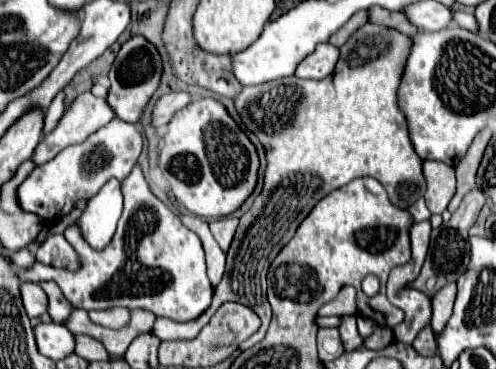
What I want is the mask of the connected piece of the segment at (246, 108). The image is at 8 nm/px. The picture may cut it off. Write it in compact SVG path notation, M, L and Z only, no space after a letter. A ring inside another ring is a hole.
M364 24L340 46L340 60L328 78L298 80L296 76L288 76L242 88L234 98L242 130L256 134L266 150L262 192L240 218L228 250L226 272L214 290L212 306L200 318L192 320L190 326L186 322L156 318L154 336L160 340L192 340L222 302L240 302L260 314L262 320L260 330L244 342L244 348L254 346L264 338L272 316L266 300L266 272L316 202L360 176L376 178L386 188L390 202L402 210L408 210L424 196L422 160L410 144L406 120L396 100L408 54L410 38L406 34Z

